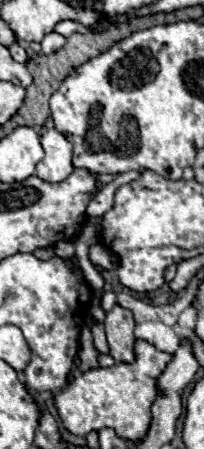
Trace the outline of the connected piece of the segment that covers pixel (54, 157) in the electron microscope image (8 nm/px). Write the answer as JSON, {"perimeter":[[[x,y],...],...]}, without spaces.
{"perimeter":[[[44,130],[40,136],[42,148],[46,152],[44,160],[36,166],[36,176],[46,182],[62,182],[72,170],[72,144],[56,130]]]}

